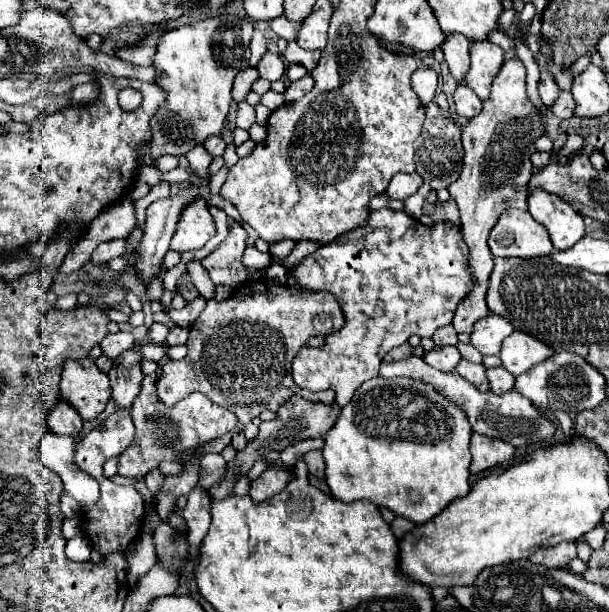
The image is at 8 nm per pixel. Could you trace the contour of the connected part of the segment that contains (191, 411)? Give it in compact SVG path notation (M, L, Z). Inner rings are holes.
M143 361L141 367L143 367L145 377L143 377L141 393L137 395L133 409L131 409L133 425L137 431L135 431L133 443L119 459L119 475L131 477L131 479L143 479L149 471L157 469L161 461L175 461L179 455L199 445L205 445L207 441L221 437L235 429L237 417L229 409L213 403L211 399L205 399L205 395L201 393L187 395L181 403L177 403L177 409L163 407L161 399L157 399L157 393L155 393L157 363Z

